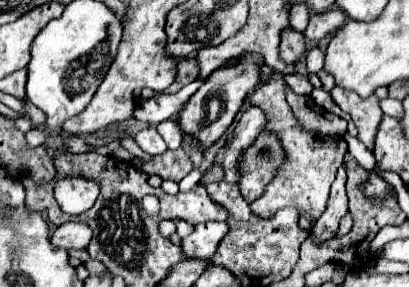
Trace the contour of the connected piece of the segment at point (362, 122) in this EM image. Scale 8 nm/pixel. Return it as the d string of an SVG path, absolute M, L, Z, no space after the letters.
M334 86L330 90L332 100L352 116L356 128L358 128L358 140L366 144L368 150L374 150L374 138L378 132L378 124L382 120L382 110L380 102L376 96L370 98L360 98L358 94L350 90L342 90Z

